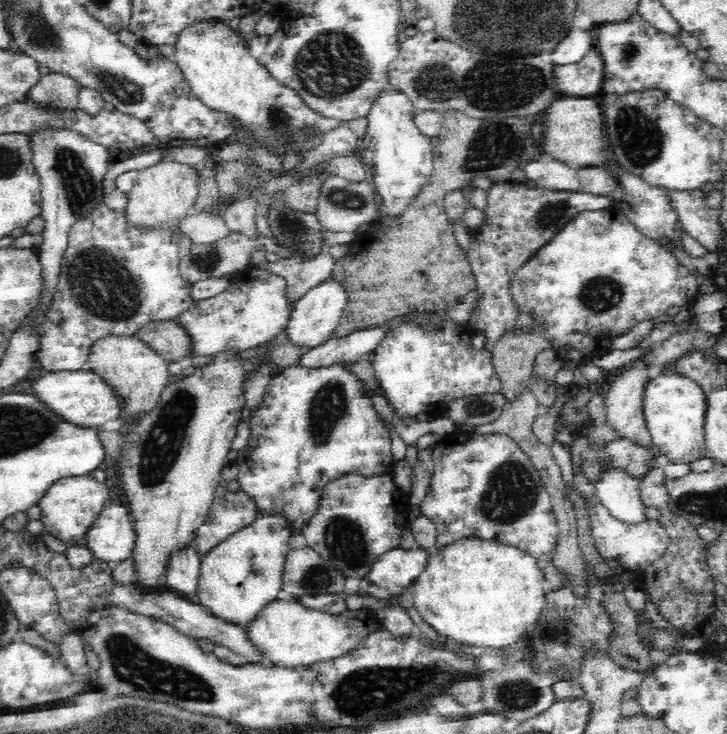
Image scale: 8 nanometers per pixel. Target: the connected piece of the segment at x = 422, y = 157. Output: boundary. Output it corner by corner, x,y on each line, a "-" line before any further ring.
388,81
378,89
365,116
368,125
361,140
364,162
369,169
369,180
382,196
384,216
396,215
401,211
409,198
427,181
433,169
432,140
416,126
416,113
412,99
396,84

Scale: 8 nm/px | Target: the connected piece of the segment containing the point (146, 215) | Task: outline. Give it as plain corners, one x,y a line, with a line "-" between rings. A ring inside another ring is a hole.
174,158
161,159
152,166
140,168
134,188
128,193
125,211
132,223
158,227
177,226
179,220
191,213
198,196
198,168
188,162
178,162

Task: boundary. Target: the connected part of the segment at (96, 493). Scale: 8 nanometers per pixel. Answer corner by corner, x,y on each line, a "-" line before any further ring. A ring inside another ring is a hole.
90,475
62,479
60,483
52,486
47,496
39,501
38,506
42,509
40,520
44,523
46,531
60,538
69,548
76,545
82,546
88,543
88,530
92,529
101,514
108,496
110,496
110,486
98,482

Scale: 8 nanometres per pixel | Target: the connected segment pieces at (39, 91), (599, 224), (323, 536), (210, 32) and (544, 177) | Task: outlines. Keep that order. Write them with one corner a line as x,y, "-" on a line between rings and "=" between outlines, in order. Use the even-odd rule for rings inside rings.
51,71
36,84
36,87
28,92
28,97
72,107
79,102
77,94
80,87
81,83
67,73
=
614,206
582,212
571,218
550,244
541,247
516,272
511,290
522,312
530,312
532,318
546,321
546,339
553,342
553,348
571,344
582,352
582,360
608,352
612,339
627,333
638,322
665,314
670,306
684,308
700,294
696,274
690,267
660,240
640,231
636,223
614,211
=
344,473
330,480
322,488
317,510
309,517
308,522
299,529
304,535
306,545
316,550
326,561
332,562
338,572
345,577
364,578
384,552
400,547
402,531
405,530
408,519
406,501
409,494
402,492
396,486
392,475
389,473
373,477
362,476
356,473
=
192,20
188,26
184,26
178,32
175,46
176,52
173,59
184,74
188,85
192,87
192,93
212,108
234,113
236,119
242,122
242,126
248,128
248,131
254,131
264,144
285,144
297,135
296,132
299,132
300,128
304,127
318,127
330,131
345,125
342,119
326,116
309,107
295,88
281,84
272,76
262,61
252,54
252,48
248,40
242,36
242,32
230,26
227,20
=
542,158
524,164
526,180
553,191
580,192
579,169
556,159
-
548,160
548,162
546,162

